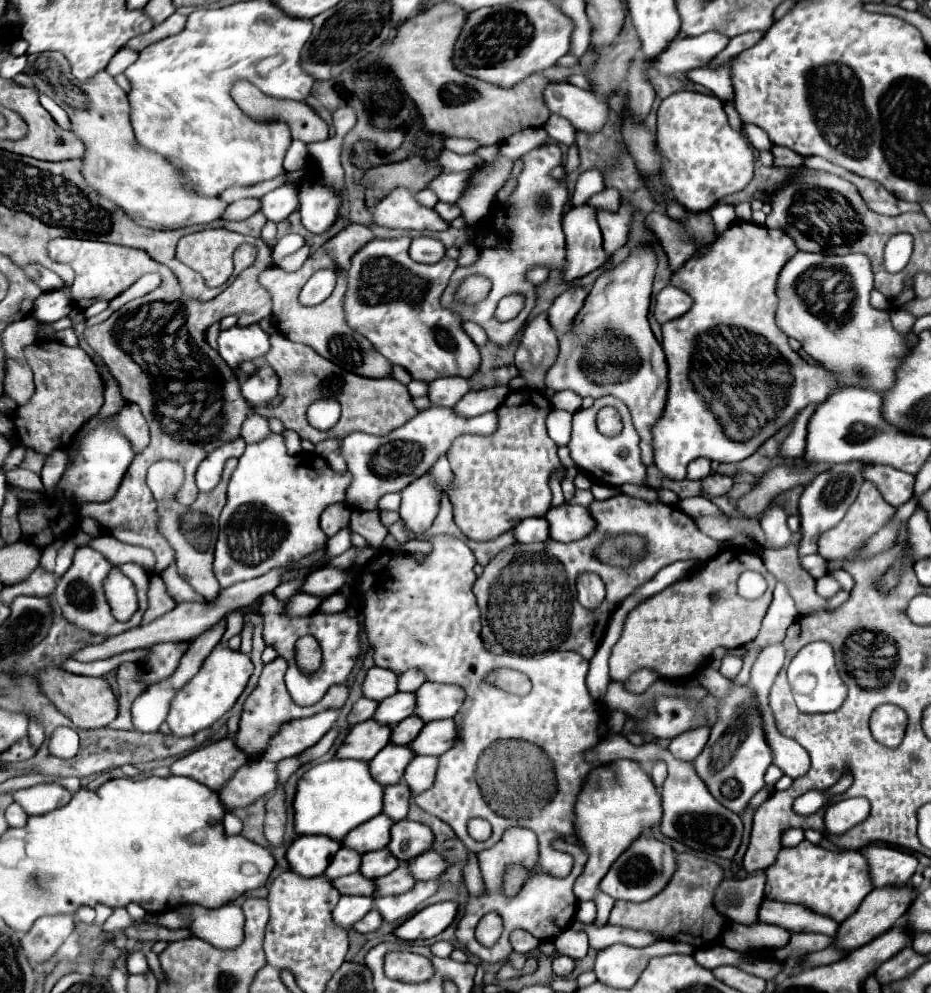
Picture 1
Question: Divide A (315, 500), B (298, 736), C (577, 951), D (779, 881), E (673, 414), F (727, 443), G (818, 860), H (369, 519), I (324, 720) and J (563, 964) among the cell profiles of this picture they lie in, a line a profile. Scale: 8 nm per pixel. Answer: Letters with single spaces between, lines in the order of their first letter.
A
B I
C
D G
E F
H
J

